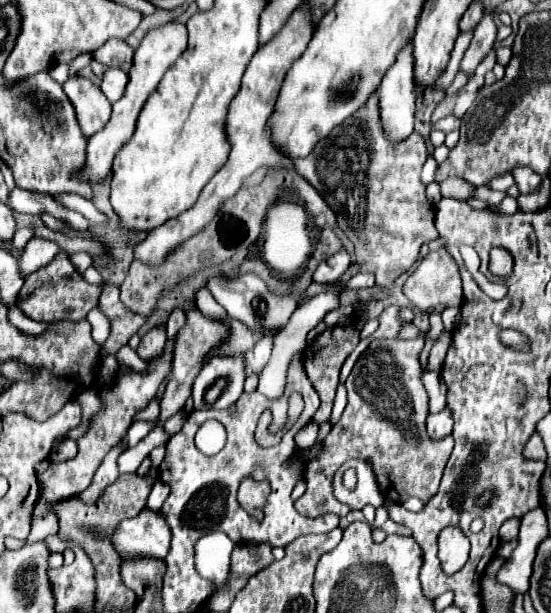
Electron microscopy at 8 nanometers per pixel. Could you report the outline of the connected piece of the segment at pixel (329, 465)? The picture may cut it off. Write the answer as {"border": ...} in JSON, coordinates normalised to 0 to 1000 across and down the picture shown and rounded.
{"border":[[[677,555],[670,568],[648,587],[641,607],[633,610],[630,662],[593,715],[572,750],[554,763],[554,806],[535,816],[535,832],[550,842],[572,845],[593,835],[630,842],[633,825],[619,822],[604,809],[604,773],[637,747],[655,747],[677,760],[688,799],[699,812],[728,822],[753,809],[764,819],[779,819],[800,786],[804,763],[822,734],[822,715],[808,711],[800,718],[782,718],[771,701],[771,685],[779,679],[779,646],[764,623],[764,591],[760,577],[768,571],[768,555]]]}

